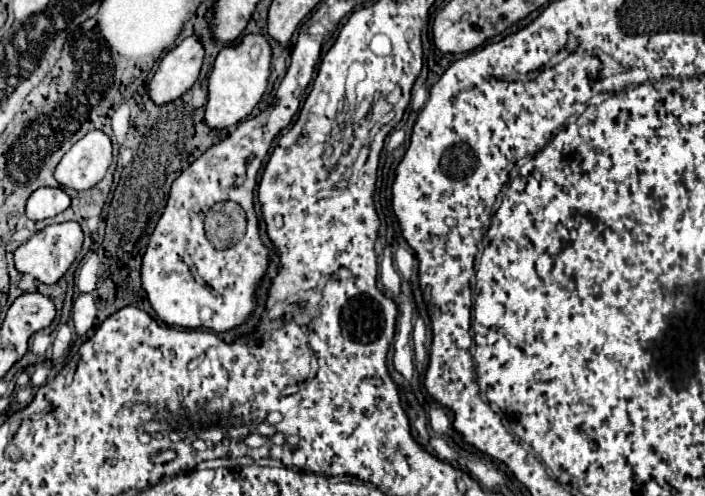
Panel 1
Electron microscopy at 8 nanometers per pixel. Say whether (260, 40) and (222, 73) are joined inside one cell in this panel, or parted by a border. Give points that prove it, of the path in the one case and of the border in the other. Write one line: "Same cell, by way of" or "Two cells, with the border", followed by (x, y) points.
Same cell, by way of (246, 47)

